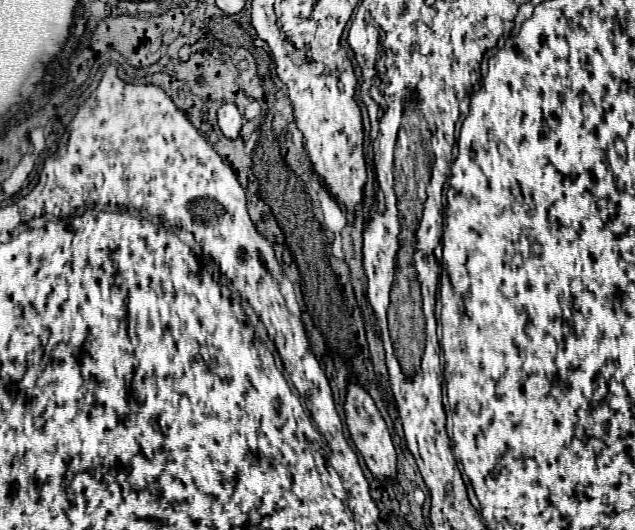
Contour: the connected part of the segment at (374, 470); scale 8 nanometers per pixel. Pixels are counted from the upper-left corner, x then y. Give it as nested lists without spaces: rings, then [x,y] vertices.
[[[350,383],[344,409],[346,409],[346,425],[352,433],[352,441],[354,441],[356,449],[360,451],[360,455],[364,457],[370,473],[380,481],[396,479],[396,449],[392,445],[390,431],[388,431],[380,411],[376,409],[372,397],[358,383]]]

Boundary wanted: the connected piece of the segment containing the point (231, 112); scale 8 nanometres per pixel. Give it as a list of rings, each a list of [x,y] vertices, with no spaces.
[[[222,103],[218,109],[218,127],[228,139],[236,139],[242,127],[242,115],[234,103]]]

